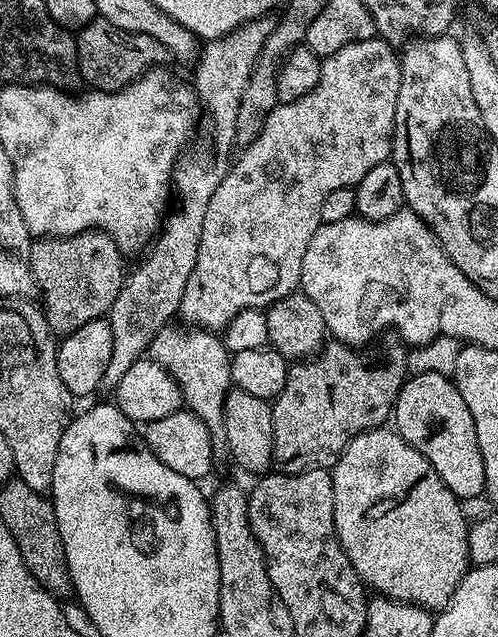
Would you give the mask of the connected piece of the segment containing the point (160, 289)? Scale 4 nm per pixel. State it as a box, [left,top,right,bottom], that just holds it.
[102,16,274,390]

